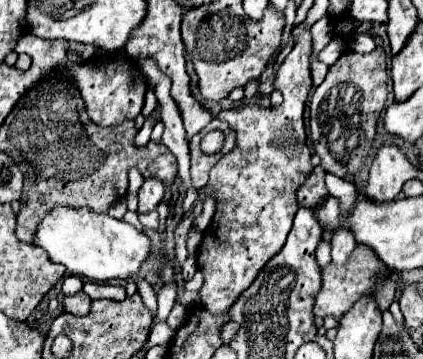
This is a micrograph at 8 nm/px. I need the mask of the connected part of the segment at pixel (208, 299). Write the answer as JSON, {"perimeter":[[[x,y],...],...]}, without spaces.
{"perimeter":[[[303,31],[297,37],[293,51],[283,59],[277,79],[275,79],[275,89],[285,95],[281,105],[265,108],[256,102],[249,101],[243,102],[235,109],[223,109],[217,115],[219,119],[227,121],[235,129],[237,147],[229,155],[225,155],[225,159],[219,159],[219,163],[211,169],[209,181],[203,189],[205,195],[213,197],[217,205],[215,205],[213,221],[205,229],[203,241],[197,249],[197,267],[205,277],[203,287],[199,289],[199,295],[201,295],[201,303],[215,315],[225,313],[233,305],[233,299],[237,299],[237,295],[241,295],[241,291],[245,287],[249,287],[249,283],[253,283],[253,279],[257,277],[257,271],[261,271],[263,263],[267,259],[271,259],[283,247],[285,237],[291,229],[293,217],[299,209],[297,189],[301,187],[301,183],[305,183],[305,179],[313,171],[311,151],[307,149],[307,143],[305,143],[307,137],[305,137],[305,125],[303,125],[305,101],[313,87],[311,67],[309,67],[311,51],[313,51],[311,31]]]}

